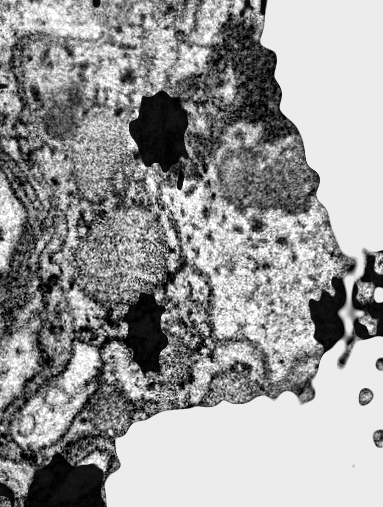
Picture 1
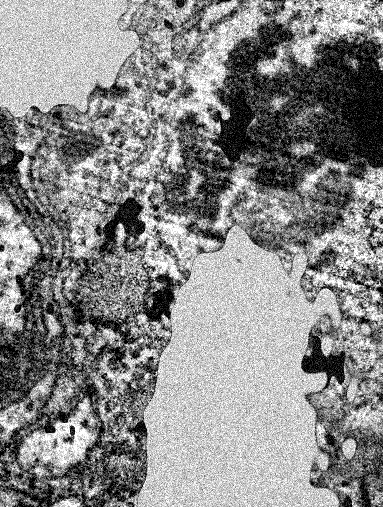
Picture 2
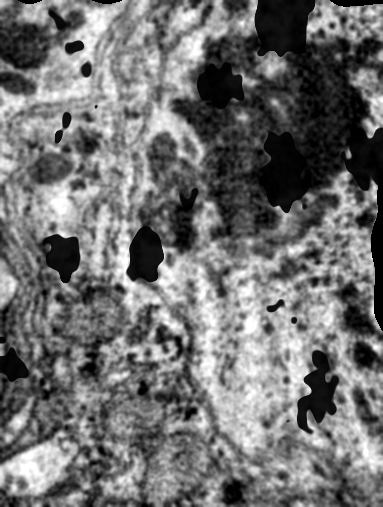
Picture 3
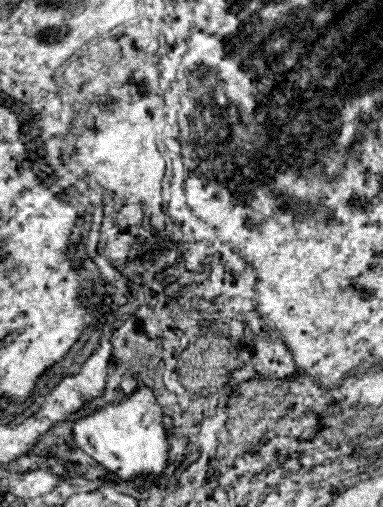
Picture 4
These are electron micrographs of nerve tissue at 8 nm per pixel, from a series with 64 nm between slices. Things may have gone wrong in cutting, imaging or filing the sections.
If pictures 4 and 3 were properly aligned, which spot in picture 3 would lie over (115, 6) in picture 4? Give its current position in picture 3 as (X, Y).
(72, 84)

